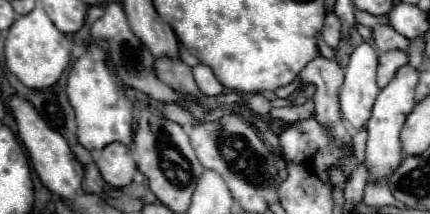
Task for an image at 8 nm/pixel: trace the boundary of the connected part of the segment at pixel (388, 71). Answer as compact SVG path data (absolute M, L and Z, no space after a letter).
M400 50L394 52L382 52L378 58L378 88L384 88L396 72L408 64L408 56Z

